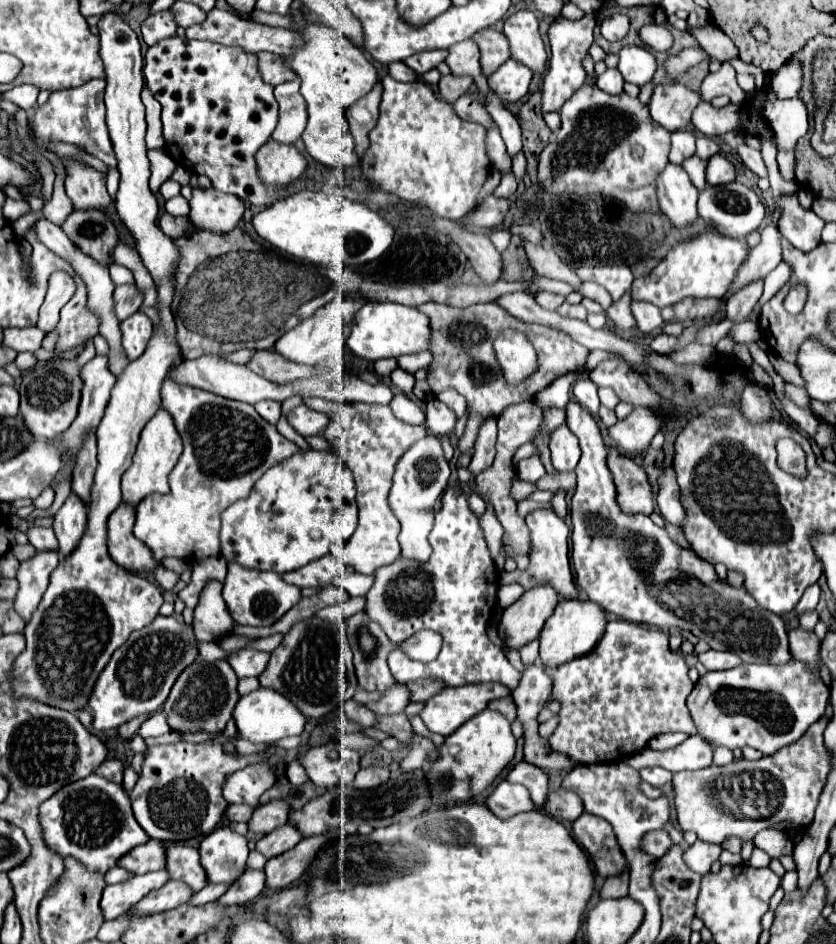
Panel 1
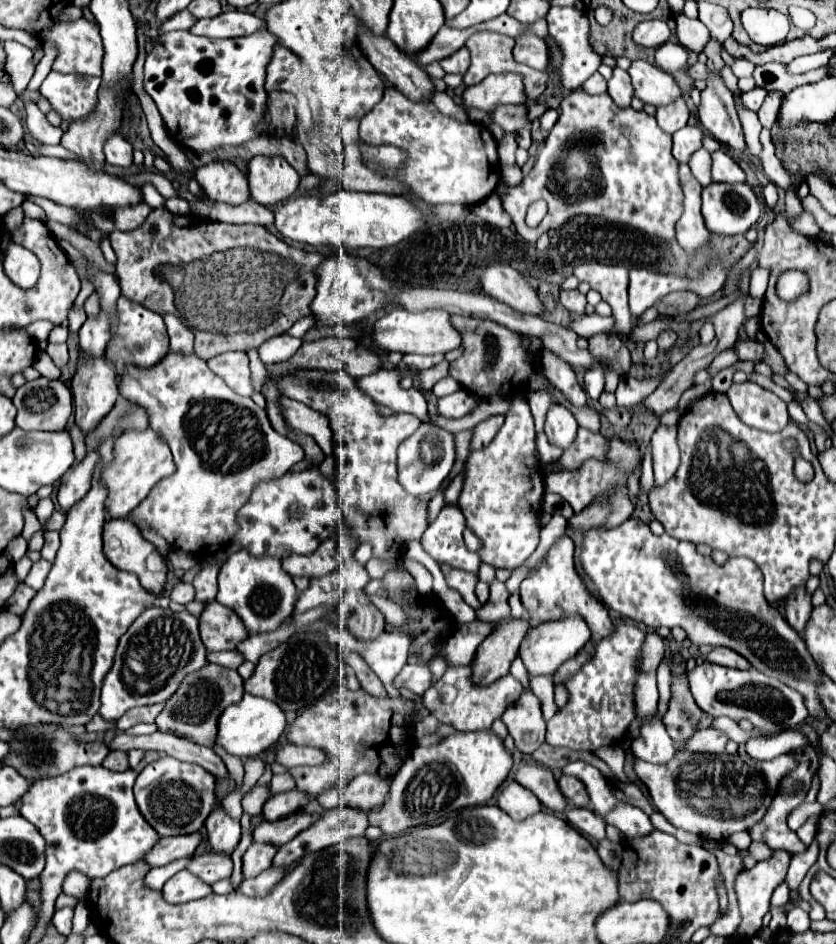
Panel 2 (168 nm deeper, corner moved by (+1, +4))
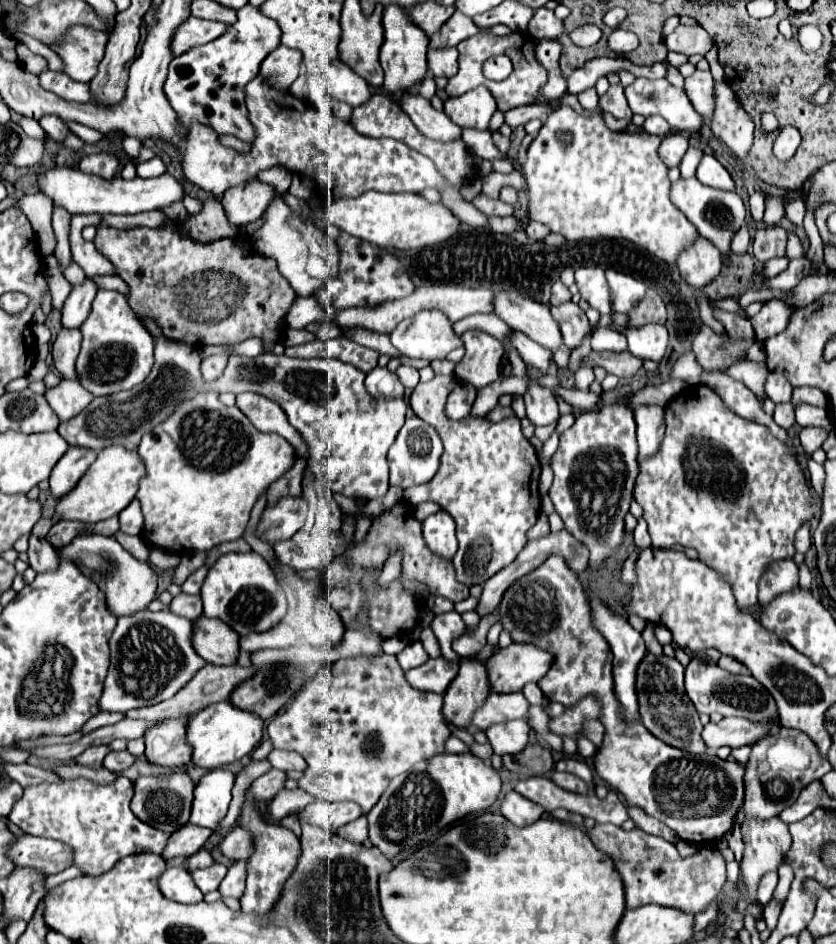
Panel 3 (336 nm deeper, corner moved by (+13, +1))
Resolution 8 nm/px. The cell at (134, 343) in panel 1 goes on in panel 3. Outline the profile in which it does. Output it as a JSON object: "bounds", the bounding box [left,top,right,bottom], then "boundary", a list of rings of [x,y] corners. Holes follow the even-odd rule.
{"bounds":[75,290,155,396],"boundary":[[[97,290],[81,334],[83,342],[75,364],[79,372],[77,380],[93,396],[109,396],[121,390],[131,390],[149,376],[155,362],[153,336],[147,332],[135,312],[131,312],[131,306],[123,294],[113,290]]]}

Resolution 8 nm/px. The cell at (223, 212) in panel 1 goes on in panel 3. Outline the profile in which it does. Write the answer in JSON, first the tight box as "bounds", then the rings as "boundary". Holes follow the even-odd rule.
{"bounds":[183,76,489,226],"boundary":[[[255,76],[247,86],[247,108],[249,118],[257,124],[257,140],[249,152],[237,152],[219,142],[219,134],[205,124],[191,124],[185,152],[183,152],[183,174],[199,188],[213,192],[217,198],[235,184],[253,180],[263,168],[283,166],[289,172],[311,178],[321,190],[329,190],[335,198],[355,198],[367,190],[375,192],[423,192],[425,188],[437,188],[443,196],[443,204],[455,212],[469,226],[489,226],[489,218],[467,202],[451,184],[439,176],[435,164],[427,156],[407,148],[407,144],[391,138],[369,138],[359,136],[351,122],[343,122],[335,116],[325,118],[325,126],[319,132],[311,132],[301,122],[297,110],[299,98],[291,92],[275,92],[267,88],[263,76]]]}

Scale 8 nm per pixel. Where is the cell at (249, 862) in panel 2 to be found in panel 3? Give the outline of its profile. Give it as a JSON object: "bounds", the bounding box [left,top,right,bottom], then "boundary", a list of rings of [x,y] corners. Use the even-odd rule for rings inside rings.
{"bounds":[219,860,247,900],"boundary":[[[245,860],[235,862],[235,864],[229,868],[227,876],[223,878],[223,882],[221,882],[221,886],[219,886],[221,896],[223,896],[223,898],[231,896],[231,898],[237,898],[237,900],[239,900],[239,898],[243,896],[243,892],[245,892],[245,876],[247,876],[247,872],[245,872]]]}

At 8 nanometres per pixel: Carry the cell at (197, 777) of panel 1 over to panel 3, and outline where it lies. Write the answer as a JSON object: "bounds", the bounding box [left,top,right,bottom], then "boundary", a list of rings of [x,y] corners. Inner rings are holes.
{"bounds":[131,770,195,834],"boundary":[[[173,770],[173,772],[161,774],[161,776],[141,776],[135,782],[135,796],[131,800],[131,810],[145,824],[173,834],[181,826],[185,826],[189,820],[191,802],[193,802],[193,788],[195,788],[193,780],[183,770]]]}

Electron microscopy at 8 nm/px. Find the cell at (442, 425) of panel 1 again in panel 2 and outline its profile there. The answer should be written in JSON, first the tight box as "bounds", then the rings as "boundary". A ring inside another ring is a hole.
{"bounds":[437,389,481,419],"boundary":[[[461,389],[453,395],[441,397],[437,401],[437,413],[441,417],[447,417],[447,419],[459,419],[459,417],[465,417],[467,413],[471,413],[479,403],[481,403],[479,397],[475,397],[473,393]]]}

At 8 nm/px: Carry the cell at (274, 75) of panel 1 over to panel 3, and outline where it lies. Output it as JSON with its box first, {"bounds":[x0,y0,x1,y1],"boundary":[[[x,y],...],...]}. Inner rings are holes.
{"bounds":[261,46,301,90],"boundary":[[[279,46],[261,64],[261,74],[277,90],[289,90],[301,70],[301,52],[295,48]]]}

